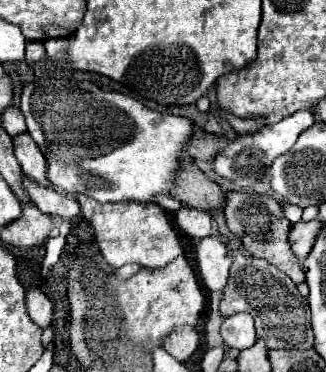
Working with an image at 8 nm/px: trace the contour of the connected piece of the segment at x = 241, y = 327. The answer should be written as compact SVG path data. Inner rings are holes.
M251 314L227 316L221 324L221 336L227 348L237 348L237 350L251 348L257 340Z

